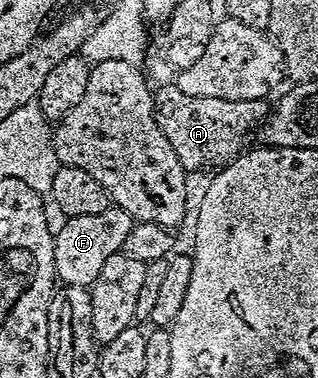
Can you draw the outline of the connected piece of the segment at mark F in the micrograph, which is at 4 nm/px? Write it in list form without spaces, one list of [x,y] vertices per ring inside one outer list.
[[[111,205],[103,209],[103,213],[74,215],[64,222],[61,228],[56,228],[53,240],[57,278],[62,284],[71,287],[89,287],[99,277],[99,271],[106,264],[107,257],[125,247],[135,220],[121,207]]]

